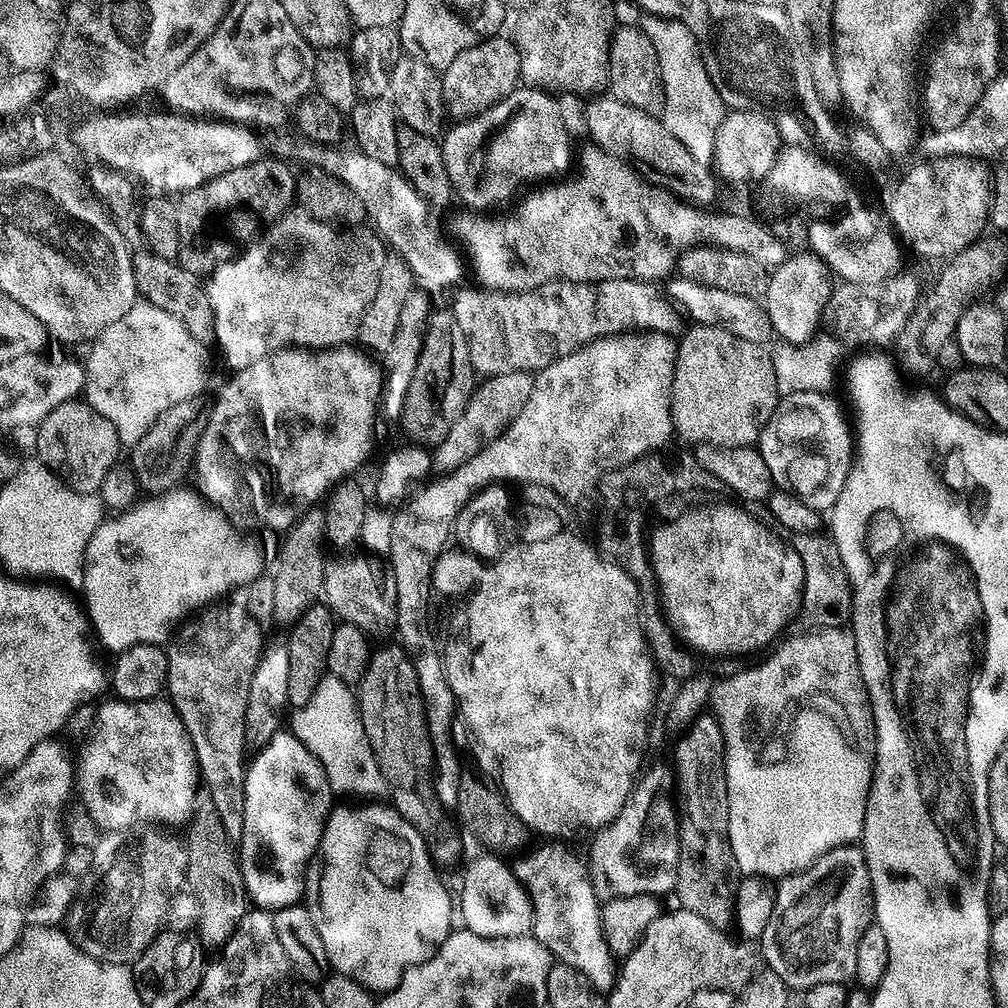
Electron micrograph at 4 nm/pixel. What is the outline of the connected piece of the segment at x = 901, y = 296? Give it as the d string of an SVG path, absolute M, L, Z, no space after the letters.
M901 272L896 277L887 278L872 285L862 285L841 281L837 283L821 314L821 325L834 338L843 343L886 344L897 339L906 320L918 304L922 294L917 280Z

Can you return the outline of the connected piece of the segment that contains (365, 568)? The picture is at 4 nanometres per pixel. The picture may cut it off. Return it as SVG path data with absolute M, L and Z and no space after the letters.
M340 556L323 565L322 600L332 610L333 617L339 618L345 624L358 626L369 637L384 636L396 626L396 587L394 578L383 563L371 560L368 556Z

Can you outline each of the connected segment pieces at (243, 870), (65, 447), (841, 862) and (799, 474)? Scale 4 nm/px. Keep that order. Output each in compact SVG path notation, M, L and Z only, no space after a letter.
M281 730L276 732L274 738L270 738L270 742L266 742L266 746L259 749L253 756L256 757L253 760L251 757L244 773L244 821L242 822L242 830L238 837L238 859L240 862L240 873L244 879L244 891L247 892L249 901L255 907L275 910L277 908L285 908L286 906L294 906L303 901L304 885L308 870L314 857L317 855L320 839L324 833L324 824L328 821L328 813L334 807L334 793L330 782L326 778L326 774L322 770L322 766L318 762L318 758L314 758L314 754L310 754L310 750L306 750L306 746L302 746L302 742L298 742L298 738L292 735L291 731Z
M83 399L67 400L62 402L62 406L54 406L35 432L35 455L76 492L99 493L102 478L117 467L119 460L116 459L122 451L118 430L114 430L108 419L102 418L102 414L98 414L98 410L91 408Z
M856 846L830 850L803 872L783 877L774 891L774 910L770 910L770 922L766 922L766 930L762 930L758 941L758 952L765 964L778 974L789 990L803 990L821 982L847 985L856 975L858 938L862 938L874 922L872 883L863 851Z
M821 392L790 393L777 403L774 414L764 423L760 432L758 447L766 470L770 470L773 485L781 492L793 492L799 500L811 501L812 496L822 495L834 498L840 492L844 476L850 466L854 438L850 426L844 422L840 408L830 395Z

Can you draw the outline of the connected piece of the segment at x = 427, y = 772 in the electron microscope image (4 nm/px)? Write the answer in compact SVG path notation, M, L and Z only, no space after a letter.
M395 647L380 648L377 652L375 649L371 653L368 669L358 685L360 717L382 778L388 783L391 807L418 830L432 856L432 863L444 869L458 863L464 852L464 844L460 841L462 832L455 823L452 825L448 821L449 813L436 796L434 757L428 724L424 720L424 699L420 696L416 671L408 653L403 647Z

